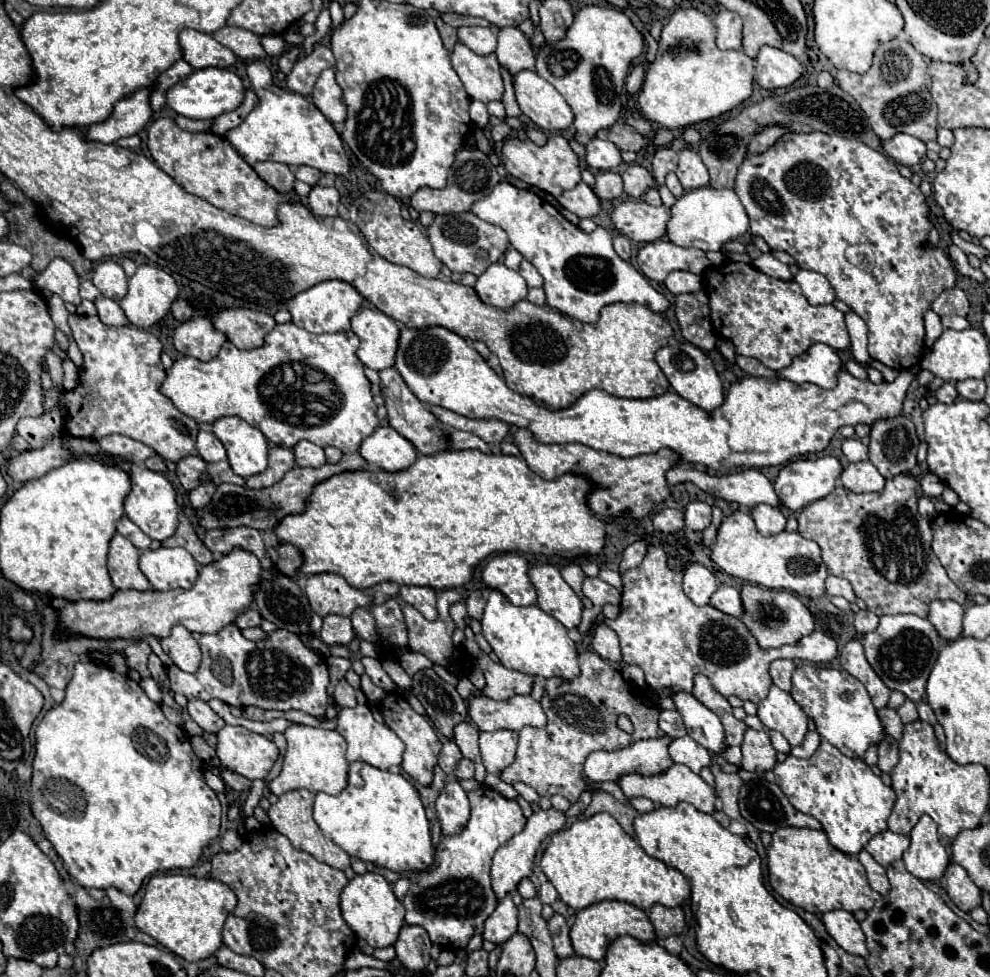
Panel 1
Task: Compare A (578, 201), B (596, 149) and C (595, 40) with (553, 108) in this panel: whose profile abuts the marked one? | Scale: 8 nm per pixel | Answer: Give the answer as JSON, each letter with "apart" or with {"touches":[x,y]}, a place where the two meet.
{"A":"apart","B":"apart","C":{"touches":[560,95]}}

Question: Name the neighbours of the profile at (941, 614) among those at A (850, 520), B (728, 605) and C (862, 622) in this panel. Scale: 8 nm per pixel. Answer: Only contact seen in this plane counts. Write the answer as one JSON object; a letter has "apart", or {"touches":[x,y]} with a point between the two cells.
{"A":{"touches":[944,600]},"B":"apart","C":"apart"}

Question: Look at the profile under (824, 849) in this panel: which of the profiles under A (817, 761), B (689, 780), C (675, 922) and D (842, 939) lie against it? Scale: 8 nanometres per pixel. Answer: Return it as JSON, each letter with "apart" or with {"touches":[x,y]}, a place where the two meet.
{"A":{"touches":[836,847]},"B":"apart","C":"apart","D":{"touches":[837,909]}}

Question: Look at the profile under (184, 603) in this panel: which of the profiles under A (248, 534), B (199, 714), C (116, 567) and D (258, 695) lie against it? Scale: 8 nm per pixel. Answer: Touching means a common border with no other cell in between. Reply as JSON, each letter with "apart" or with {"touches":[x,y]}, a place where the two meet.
{"A":{"touches":[252,553]},"B":"apart","C":{"touches":[133,589]},"D":{"touches":[217,631]}}

